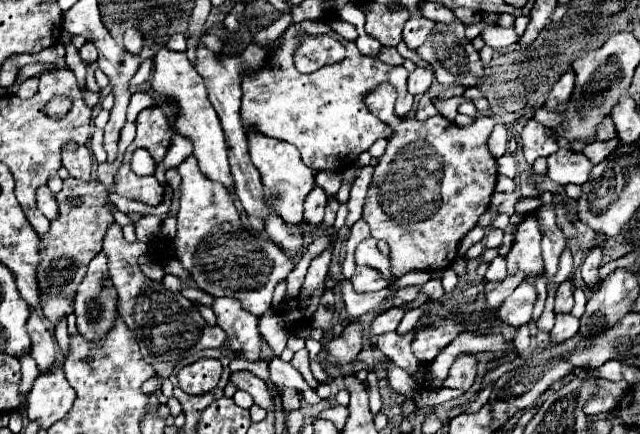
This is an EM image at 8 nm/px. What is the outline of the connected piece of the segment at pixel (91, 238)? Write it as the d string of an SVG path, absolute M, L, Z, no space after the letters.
M67 178L63 182L63 190L57 194L57 202L61 218L53 220L51 230L41 236L41 266L37 270L41 286L41 310L53 324L73 312L75 290L87 272L89 260L101 252L105 230L113 222L113 214L103 208L107 202L105 186L97 180L83 182Z

